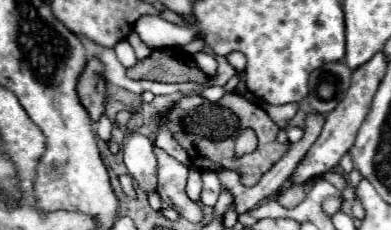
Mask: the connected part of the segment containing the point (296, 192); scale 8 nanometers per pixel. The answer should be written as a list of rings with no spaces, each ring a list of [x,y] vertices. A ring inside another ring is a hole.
[[[292,186],[286,192],[282,192],[276,200],[284,206],[284,208],[294,208],[296,204],[300,204],[300,200],[304,200],[306,196],[306,188],[304,186]]]

